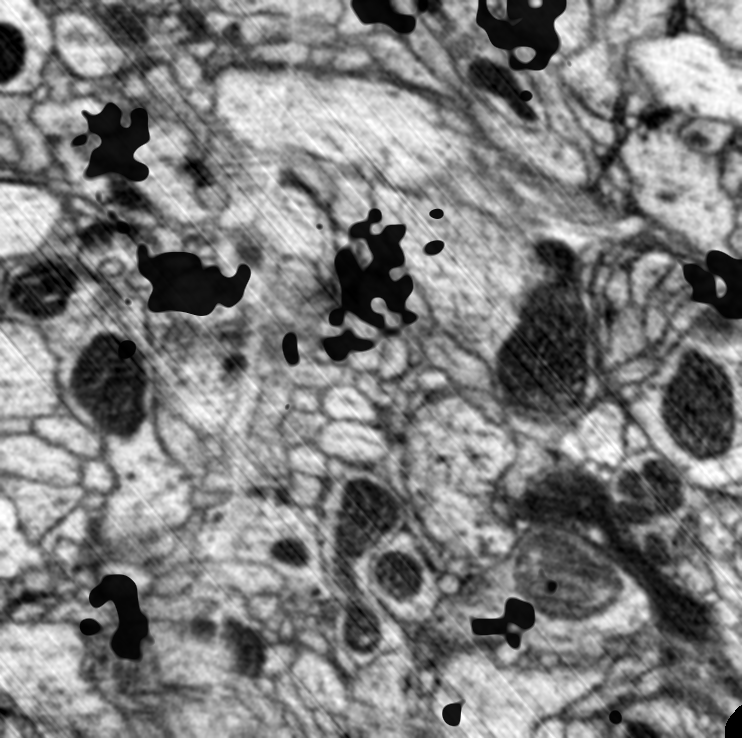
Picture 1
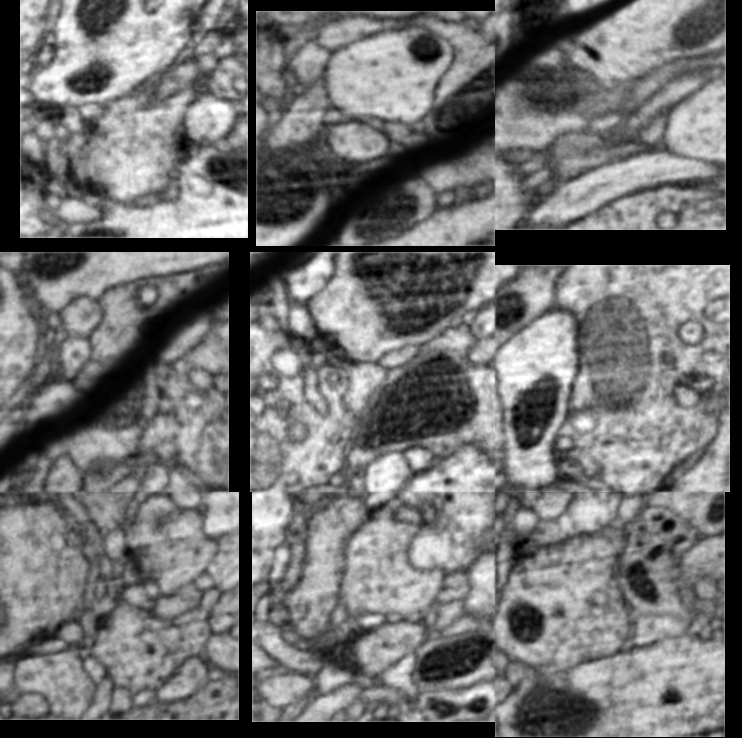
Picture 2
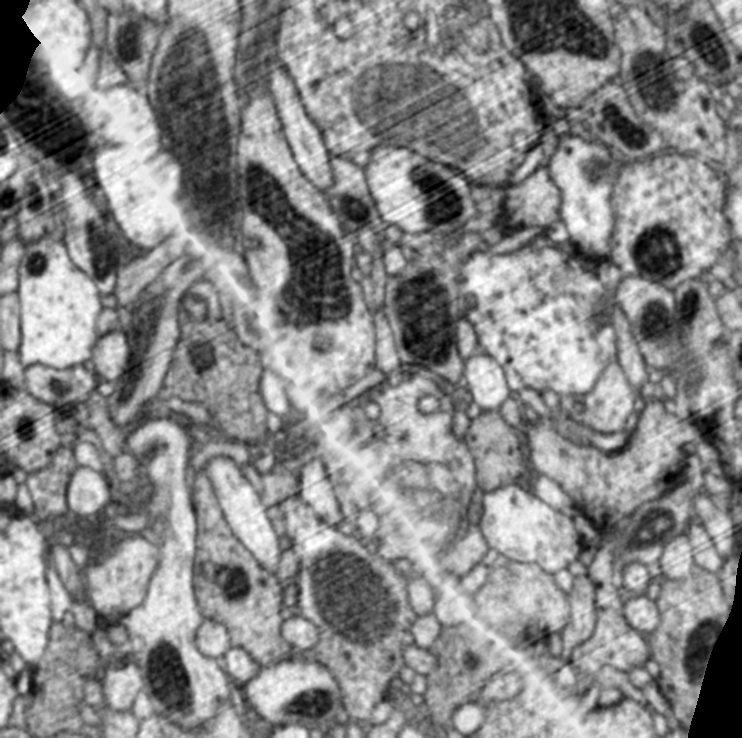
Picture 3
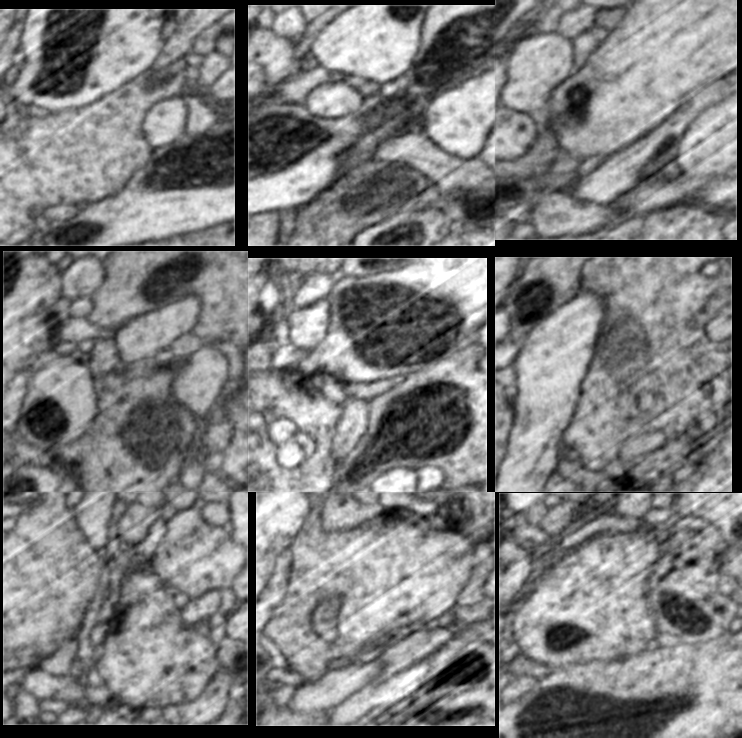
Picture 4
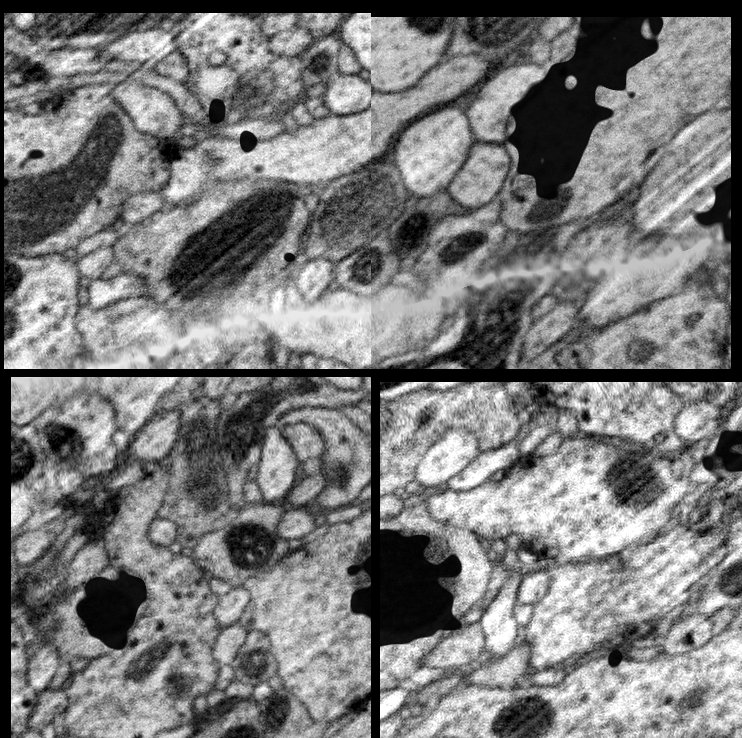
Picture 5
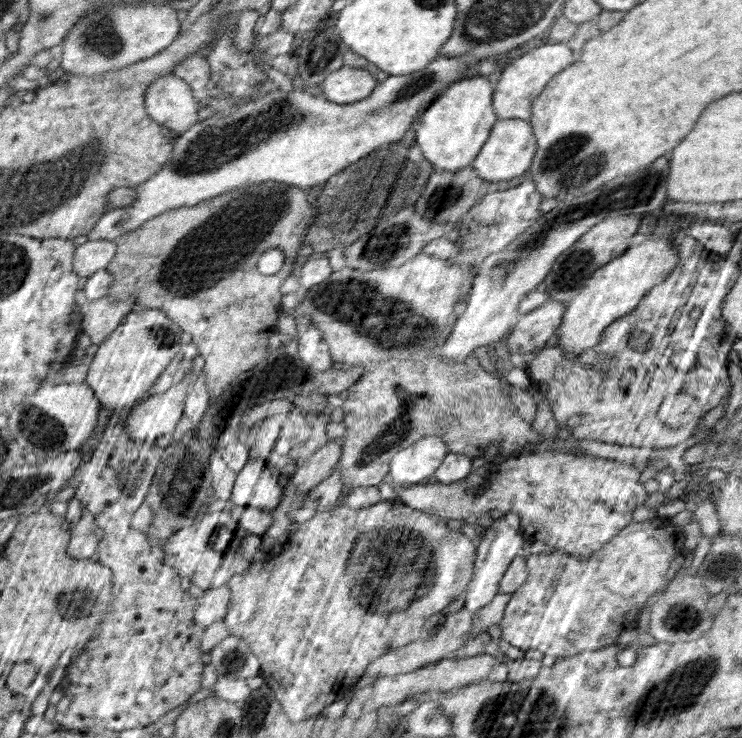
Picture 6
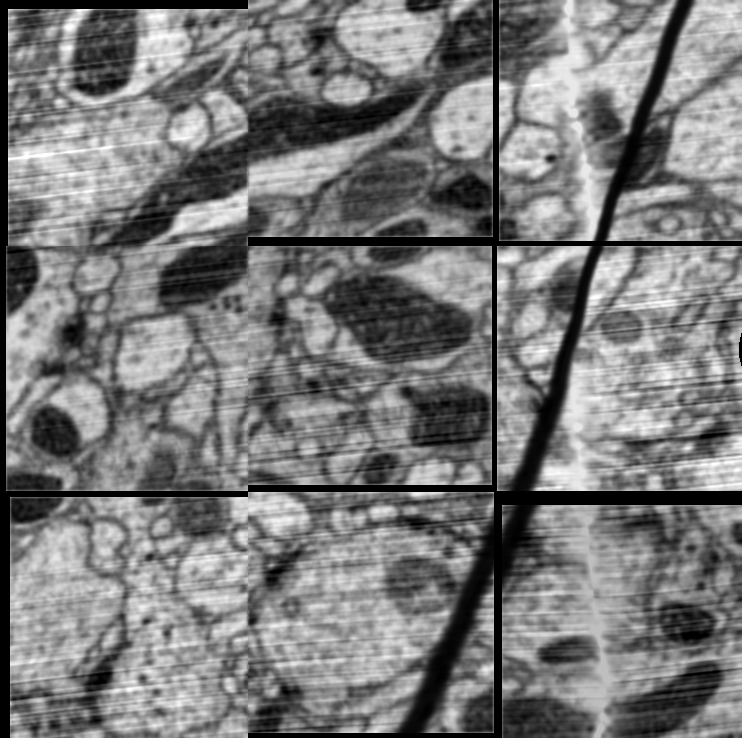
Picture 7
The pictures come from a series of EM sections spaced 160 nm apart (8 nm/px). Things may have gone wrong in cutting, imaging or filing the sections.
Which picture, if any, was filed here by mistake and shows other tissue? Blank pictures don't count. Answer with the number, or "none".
1

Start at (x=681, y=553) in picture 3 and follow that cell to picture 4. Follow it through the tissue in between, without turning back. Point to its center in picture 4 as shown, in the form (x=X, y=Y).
(x=338, y=684)

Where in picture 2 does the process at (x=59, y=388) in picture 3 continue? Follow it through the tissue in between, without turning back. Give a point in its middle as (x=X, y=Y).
(x=309, y=66)

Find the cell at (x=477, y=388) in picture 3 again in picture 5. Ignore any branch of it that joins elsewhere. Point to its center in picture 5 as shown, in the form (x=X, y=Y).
(x=458, y=448)

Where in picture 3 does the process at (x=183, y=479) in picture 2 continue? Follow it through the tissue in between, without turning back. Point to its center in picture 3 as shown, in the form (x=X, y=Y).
(x=467, y=549)

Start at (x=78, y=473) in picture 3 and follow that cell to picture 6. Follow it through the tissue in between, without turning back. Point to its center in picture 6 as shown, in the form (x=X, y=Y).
(x=170, y=102)

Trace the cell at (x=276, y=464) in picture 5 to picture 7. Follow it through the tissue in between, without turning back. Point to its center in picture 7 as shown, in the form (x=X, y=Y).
(x=284, y=517)

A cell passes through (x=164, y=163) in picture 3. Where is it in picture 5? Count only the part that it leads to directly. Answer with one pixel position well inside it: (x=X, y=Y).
(x=485, y=171)

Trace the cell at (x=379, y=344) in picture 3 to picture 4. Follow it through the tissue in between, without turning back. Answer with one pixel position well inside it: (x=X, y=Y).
(x=354, y=424)

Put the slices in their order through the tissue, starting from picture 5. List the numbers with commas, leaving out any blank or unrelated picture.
5, 6, 7, 4, 2, 3

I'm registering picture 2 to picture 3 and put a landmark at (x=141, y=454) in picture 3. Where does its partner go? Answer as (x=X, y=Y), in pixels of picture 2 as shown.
(x=261, y=197)

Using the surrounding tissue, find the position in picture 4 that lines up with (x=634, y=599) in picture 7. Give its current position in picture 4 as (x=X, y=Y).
(x=640, y=597)

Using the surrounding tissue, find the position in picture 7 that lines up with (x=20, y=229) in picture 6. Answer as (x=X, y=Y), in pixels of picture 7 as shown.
(x=31, y=245)

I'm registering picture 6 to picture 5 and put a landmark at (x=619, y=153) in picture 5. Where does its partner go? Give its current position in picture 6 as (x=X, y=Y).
(x=639, y=135)

